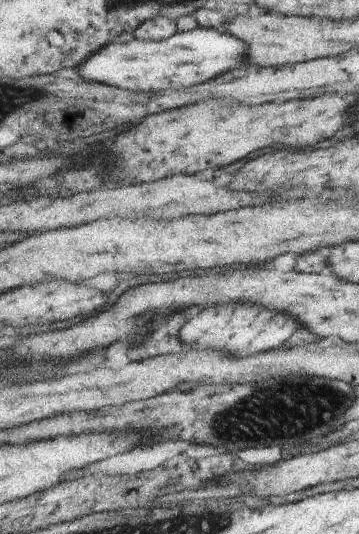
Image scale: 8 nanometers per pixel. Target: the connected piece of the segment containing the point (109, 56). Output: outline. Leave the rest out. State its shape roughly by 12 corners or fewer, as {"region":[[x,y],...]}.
{"region":[[220,29],[108,44],[85,82],[137,92],[191,88],[247,67]]}

